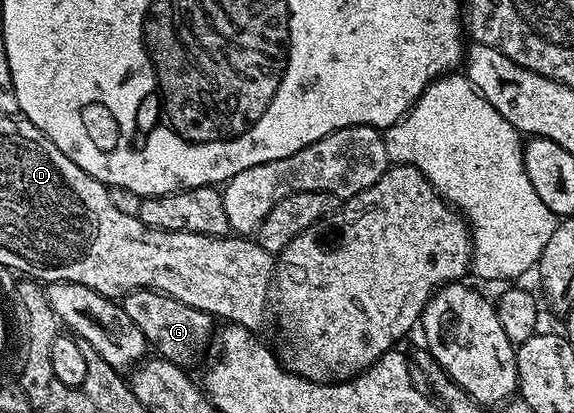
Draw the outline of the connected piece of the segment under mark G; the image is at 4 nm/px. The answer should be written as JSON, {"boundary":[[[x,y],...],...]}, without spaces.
{"boundary":[[[132,291],[128,295],[121,296],[120,302],[124,313],[140,325],[140,333],[144,333],[147,344],[154,347],[159,356],[179,365],[187,365],[193,359],[201,357],[210,338],[215,338],[216,320],[214,316],[204,313],[200,309],[192,309],[192,305],[184,305],[176,301],[171,295],[164,295],[161,291]]]}

